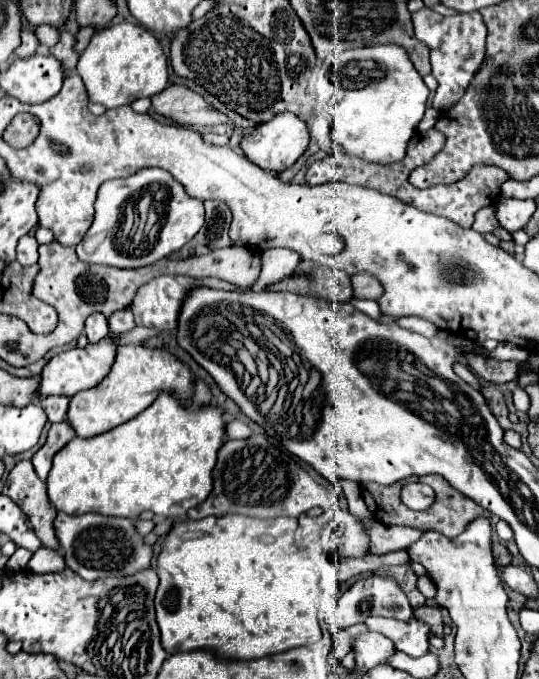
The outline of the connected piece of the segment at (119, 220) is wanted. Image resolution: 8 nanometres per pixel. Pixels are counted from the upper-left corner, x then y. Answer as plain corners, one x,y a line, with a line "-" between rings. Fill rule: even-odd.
152,167
126,179
112,179
102,185
96,201
96,217
76,253
84,263
98,263
122,269
152,265
182,249
204,225
204,201
186,193
168,171
-
138,217
146,225
138,227

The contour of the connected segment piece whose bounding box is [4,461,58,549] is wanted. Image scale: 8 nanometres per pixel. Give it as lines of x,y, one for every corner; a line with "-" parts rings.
20,461
10,471
4,485
4,495
16,501
16,505
30,517
34,533
44,547
58,549
58,539
54,535
56,509
50,505
46,495
46,483
38,479
30,461

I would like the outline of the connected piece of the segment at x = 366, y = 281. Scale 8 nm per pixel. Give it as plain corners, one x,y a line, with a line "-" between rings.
354,275
352,287
354,287
356,299
378,299
382,295
382,285
378,285
378,281
374,281
374,277

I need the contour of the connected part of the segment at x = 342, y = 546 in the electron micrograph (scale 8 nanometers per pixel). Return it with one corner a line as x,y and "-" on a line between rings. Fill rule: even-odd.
338,509
328,521
322,535
322,545
336,545
340,557
366,557
370,555
370,535
360,517
350,511

